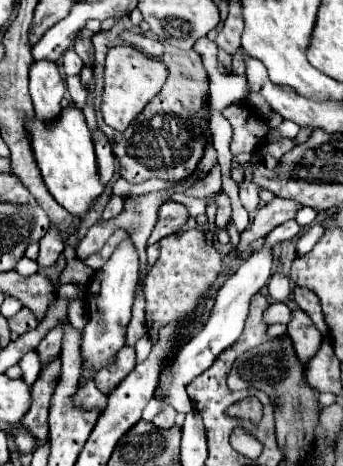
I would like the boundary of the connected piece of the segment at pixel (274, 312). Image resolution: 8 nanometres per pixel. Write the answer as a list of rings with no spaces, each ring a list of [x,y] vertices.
[[[272,303],[266,313],[264,313],[264,319],[268,325],[272,323],[290,323],[292,319],[292,309],[286,305],[286,303]]]

